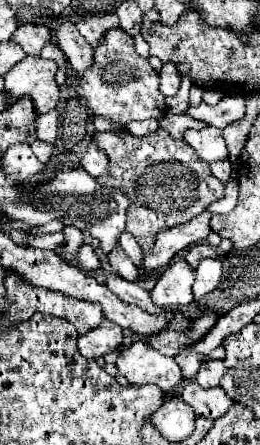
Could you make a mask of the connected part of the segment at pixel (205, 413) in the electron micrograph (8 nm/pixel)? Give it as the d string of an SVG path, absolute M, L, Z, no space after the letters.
M190 378L186 384L182 384L180 396L184 398L186 404L190 404L194 408L196 416L210 418L210 420L224 416L228 412L228 408L232 406L232 400L226 396L226 392L220 386L216 386L212 390L204 390L196 382L196 378Z

